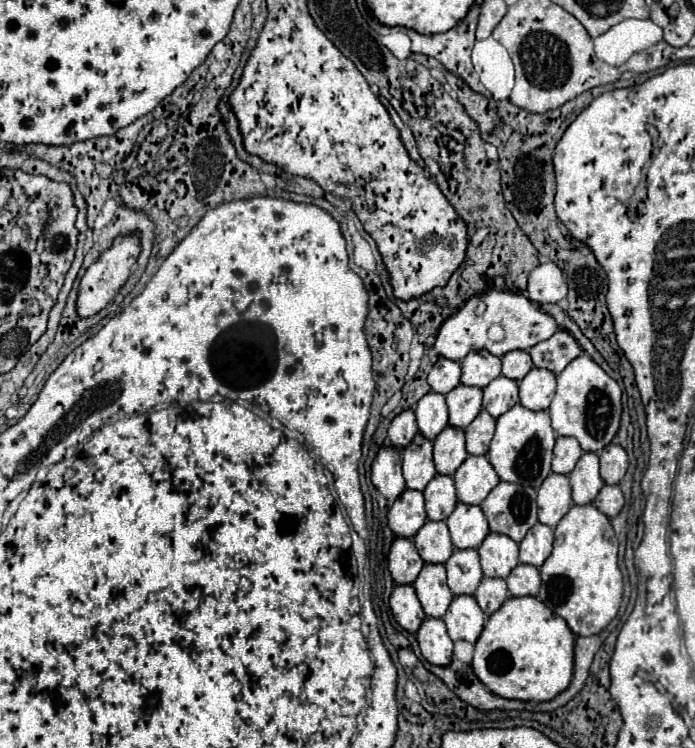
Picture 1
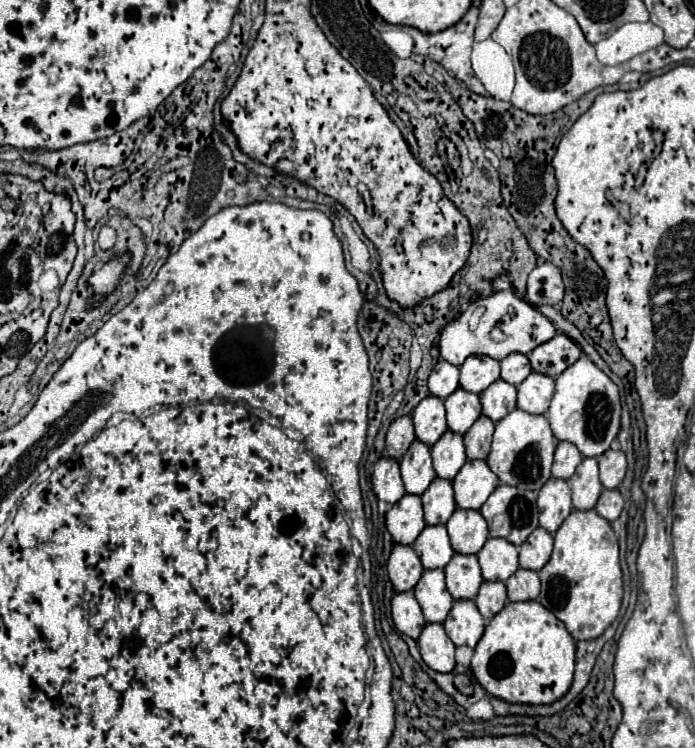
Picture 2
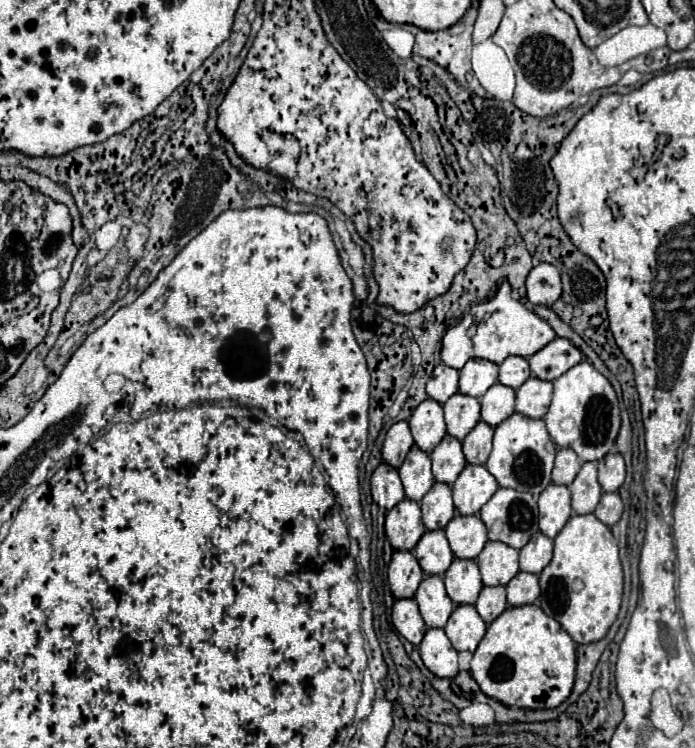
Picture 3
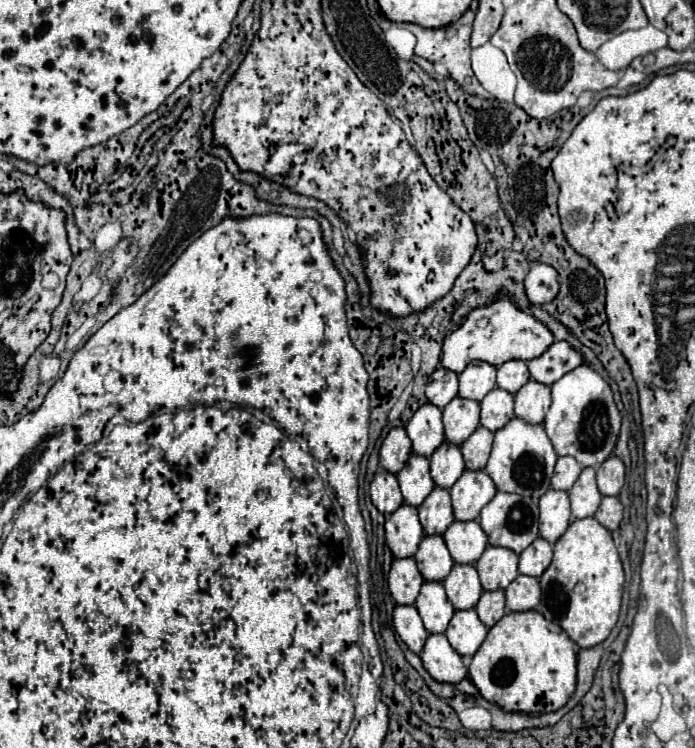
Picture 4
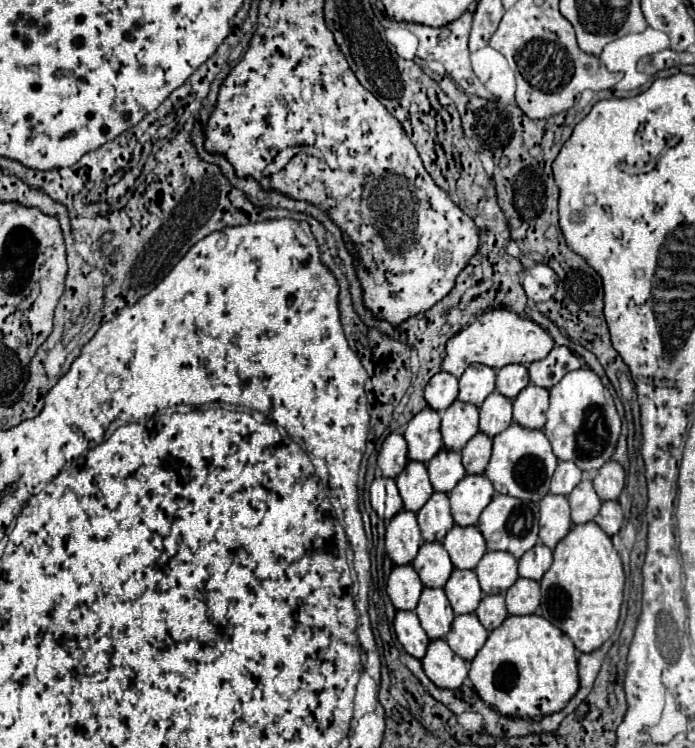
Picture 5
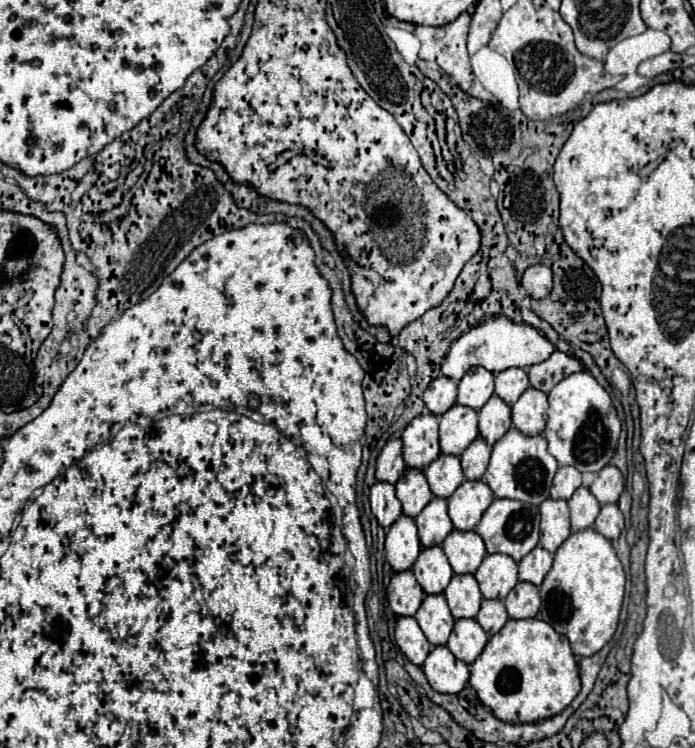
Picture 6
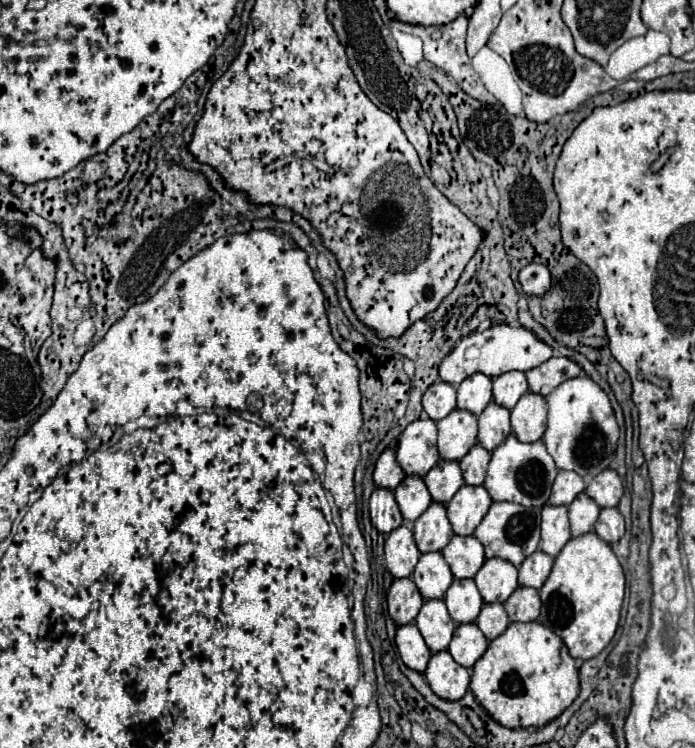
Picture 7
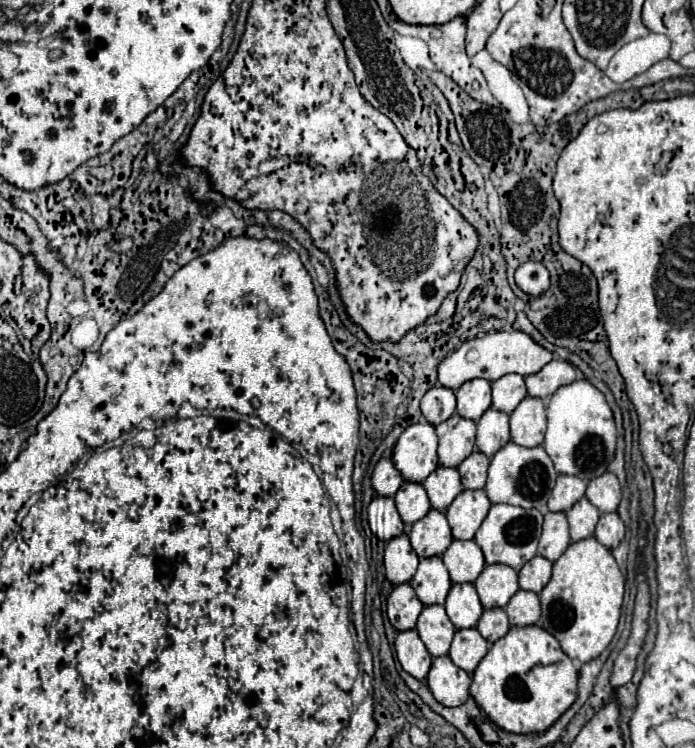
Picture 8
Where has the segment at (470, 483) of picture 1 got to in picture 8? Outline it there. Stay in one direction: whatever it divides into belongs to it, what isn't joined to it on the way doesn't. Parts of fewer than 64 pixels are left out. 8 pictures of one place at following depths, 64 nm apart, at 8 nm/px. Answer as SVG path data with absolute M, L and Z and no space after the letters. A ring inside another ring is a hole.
M462 490L446 508L452 536L458 540L472 540L490 506L484 490Z

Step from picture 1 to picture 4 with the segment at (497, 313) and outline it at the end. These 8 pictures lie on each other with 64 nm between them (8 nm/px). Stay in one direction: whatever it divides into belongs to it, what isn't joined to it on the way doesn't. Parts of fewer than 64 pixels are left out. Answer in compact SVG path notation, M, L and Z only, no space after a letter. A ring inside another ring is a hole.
M504 290L502 296L498 300L494 300L492 304L474 308L466 316L464 324L444 338L442 366L460 374L474 360L482 360L492 366L500 366L500 364L504 364L508 360L516 360L516 358L532 360L532 358L544 354L552 342L554 342L554 336L548 330L548 326L542 324L540 320L536 320L532 314L520 310Z

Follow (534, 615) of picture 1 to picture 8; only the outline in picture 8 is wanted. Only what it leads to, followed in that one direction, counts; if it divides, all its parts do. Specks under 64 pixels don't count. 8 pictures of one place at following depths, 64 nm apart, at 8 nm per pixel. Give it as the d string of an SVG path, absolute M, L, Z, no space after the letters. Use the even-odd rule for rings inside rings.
M512 626L512 628L508 630L508 634L502 636L500 640L496 640L496 642L492 644L492 648L488 650L488 654L480 660L480 664L476 666L476 670L474 670L474 674L472 674L472 684L470 684L470 696L480 704L480 708L488 714L488 718L490 718L494 724L500 724L500 728L508 728L508 732L542 732L544 728L552 726L552 724L574 704L576 692L578 692L578 672L576 672L576 668L574 668L574 662L562 652L558 640L556 640L550 632L546 632L544 628L540 628L540 626Z

